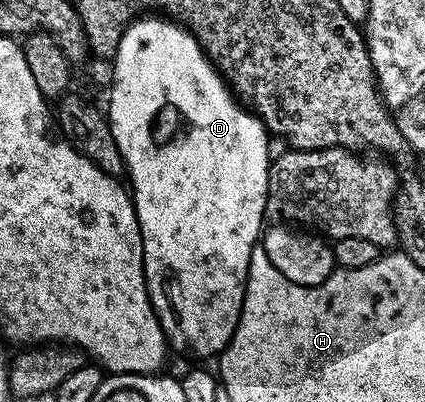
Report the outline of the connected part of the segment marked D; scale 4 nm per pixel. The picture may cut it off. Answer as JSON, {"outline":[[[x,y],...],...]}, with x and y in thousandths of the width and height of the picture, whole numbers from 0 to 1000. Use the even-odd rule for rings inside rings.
{"outline":[[[322,42],[311,50],[296,65],[294,75],[285,82],[285,100],[275,114],[273,137],[264,139],[261,159],[266,172],[266,192],[261,199],[261,214],[266,219],[256,226],[256,276],[252,266],[252,294],[261,311],[261,331],[271,341],[271,361],[280,361],[280,381],[289,391],[294,403],[294,420],[299,428],[299,455],[308,468],[308,483],[313,490],[313,517],[322,532],[322,547],[327,550],[327,570],[332,572],[332,597],[336,600],[336,649],[341,652],[341,706],[351,721],[351,744],[360,751],[360,766],[369,781],[369,794],[379,803],[379,816],[388,821],[388,838],[400,866],[407,863],[416,873],[438,873],[445,883],[501,883],[501,888],[518,886],[527,873],[532,858],[544,848],[544,838],[553,828],[553,818],[562,808],[562,789],[567,786],[567,771],[572,769],[572,739],[576,736],[576,711],[581,709],[581,689],[586,687],[586,662],[591,659],[591,629],[598,614],[607,612],[609,597],[619,585],[619,537],[624,530],[624,493],[628,490],[628,460],[633,458],[633,410],[638,403],[638,383],[633,386],[633,353],[638,353],[638,338],[631,326],[624,323],[624,308],[595,284],[593,276],[579,271],[553,244],[541,214],[520,194],[520,179],[501,164],[492,139],[485,137],[480,122],[466,112],[461,92],[445,77],[438,77],[424,57],[409,57],[405,47],[395,42],[376,42],[379,47],[332,47],[341,42]]]}

